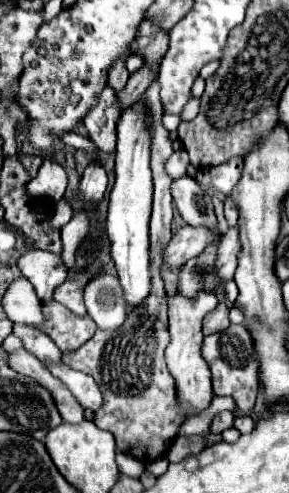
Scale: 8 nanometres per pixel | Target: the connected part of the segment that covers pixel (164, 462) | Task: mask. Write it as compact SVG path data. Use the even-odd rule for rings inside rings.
M163 456L159 460L155 460L155 462L151 462L151 464L145 464L145 469L158 477L167 471L168 466L169 461L166 456Z

